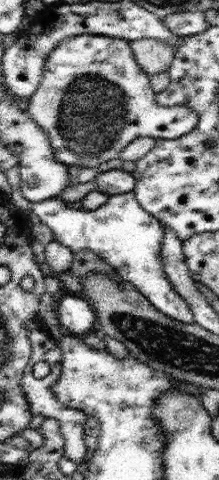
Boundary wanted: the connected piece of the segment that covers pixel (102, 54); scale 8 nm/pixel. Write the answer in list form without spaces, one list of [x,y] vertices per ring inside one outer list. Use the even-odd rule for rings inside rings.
[[[85,33],[65,37],[49,53],[43,79],[28,99],[27,112],[43,131],[47,131],[55,159],[59,163],[97,169],[97,165],[119,158],[121,149],[137,137],[177,139],[197,126],[199,115],[193,109],[187,106],[158,105],[152,90],[149,76],[139,67],[127,39]]]

